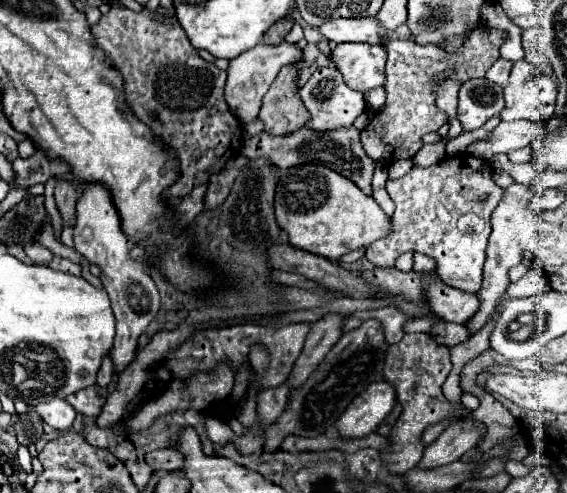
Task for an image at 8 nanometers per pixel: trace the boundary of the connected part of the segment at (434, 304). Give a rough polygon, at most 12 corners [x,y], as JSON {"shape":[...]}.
{"shape":[[433,276],[423,280],[429,310],[465,324],[477,294],[455,292]]}

